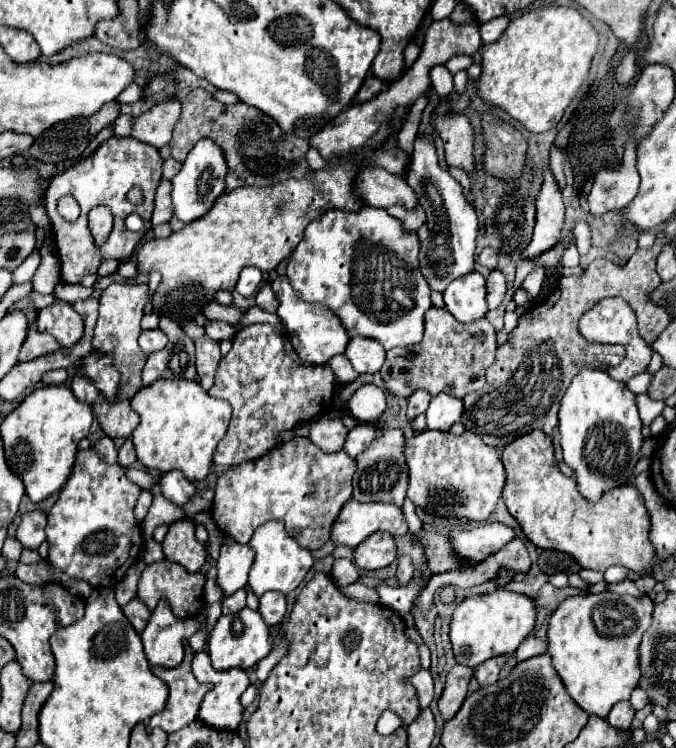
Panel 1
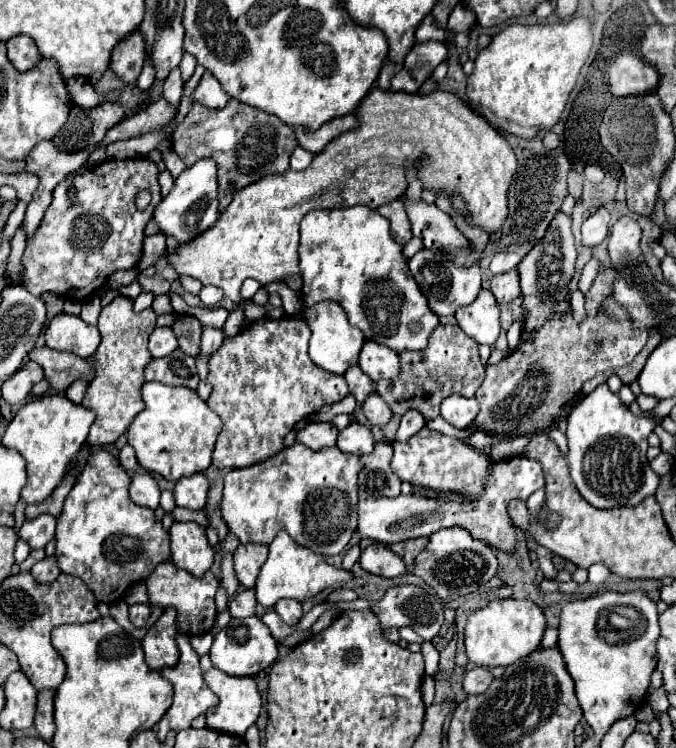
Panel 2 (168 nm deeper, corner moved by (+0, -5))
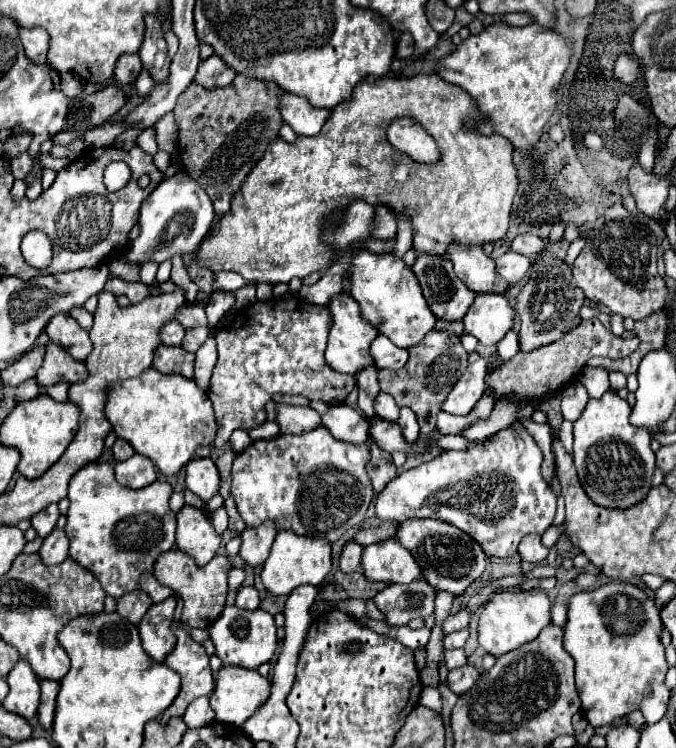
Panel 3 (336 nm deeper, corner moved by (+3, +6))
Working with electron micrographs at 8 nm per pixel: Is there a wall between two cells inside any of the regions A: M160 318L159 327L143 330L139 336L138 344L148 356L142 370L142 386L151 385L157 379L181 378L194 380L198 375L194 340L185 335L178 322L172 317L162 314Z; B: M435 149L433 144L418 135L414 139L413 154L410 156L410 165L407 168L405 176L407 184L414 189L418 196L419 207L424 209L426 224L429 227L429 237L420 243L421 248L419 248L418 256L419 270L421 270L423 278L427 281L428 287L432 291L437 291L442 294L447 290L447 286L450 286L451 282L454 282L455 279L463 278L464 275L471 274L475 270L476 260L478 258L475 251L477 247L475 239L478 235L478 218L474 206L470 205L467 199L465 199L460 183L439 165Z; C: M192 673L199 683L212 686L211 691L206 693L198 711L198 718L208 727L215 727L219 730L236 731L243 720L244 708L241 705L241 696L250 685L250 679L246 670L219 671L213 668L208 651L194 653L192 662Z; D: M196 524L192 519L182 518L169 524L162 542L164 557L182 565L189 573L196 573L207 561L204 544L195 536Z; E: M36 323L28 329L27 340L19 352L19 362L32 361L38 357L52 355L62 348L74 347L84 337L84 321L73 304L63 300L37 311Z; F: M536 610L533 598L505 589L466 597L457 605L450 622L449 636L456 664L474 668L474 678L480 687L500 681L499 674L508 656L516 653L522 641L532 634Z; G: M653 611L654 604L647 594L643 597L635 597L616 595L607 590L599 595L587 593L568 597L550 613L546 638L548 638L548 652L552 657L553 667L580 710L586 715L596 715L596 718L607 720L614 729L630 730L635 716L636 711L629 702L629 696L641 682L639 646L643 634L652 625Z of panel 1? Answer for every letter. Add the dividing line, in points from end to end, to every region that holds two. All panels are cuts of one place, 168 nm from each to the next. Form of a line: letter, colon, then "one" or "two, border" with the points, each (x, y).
A: two, border (159, 326), (167, 337), (166, 344), (159, 350), (150, 352), (147, 355)
B: one
C: one
D: one
E: two, border (35, 325), (42, 332), (50, 334), (62, 347)
F: two, border (508, 655), (491, 656), (474, 668)
G: two, border (628, 700), (617, 702), (610, 709), (606, 717), (607, 719)

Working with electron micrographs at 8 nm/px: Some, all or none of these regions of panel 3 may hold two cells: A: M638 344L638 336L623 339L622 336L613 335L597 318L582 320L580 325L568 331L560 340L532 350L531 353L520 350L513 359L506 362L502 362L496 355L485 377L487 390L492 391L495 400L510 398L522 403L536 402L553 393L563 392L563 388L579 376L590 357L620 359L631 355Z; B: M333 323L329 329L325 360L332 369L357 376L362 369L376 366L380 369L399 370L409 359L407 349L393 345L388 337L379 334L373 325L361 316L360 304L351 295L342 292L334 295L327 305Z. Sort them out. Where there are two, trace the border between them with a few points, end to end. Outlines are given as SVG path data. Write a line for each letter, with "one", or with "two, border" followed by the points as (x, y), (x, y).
A: one
B: two, border (378, 333), (369, 346), (369, 353), (375, 365)

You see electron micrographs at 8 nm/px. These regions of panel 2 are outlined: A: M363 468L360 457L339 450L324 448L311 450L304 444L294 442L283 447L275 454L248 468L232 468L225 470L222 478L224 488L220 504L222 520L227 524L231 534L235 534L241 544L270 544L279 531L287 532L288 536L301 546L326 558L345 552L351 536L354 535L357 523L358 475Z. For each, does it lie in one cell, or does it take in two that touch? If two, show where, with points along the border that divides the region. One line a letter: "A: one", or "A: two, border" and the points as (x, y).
A: one

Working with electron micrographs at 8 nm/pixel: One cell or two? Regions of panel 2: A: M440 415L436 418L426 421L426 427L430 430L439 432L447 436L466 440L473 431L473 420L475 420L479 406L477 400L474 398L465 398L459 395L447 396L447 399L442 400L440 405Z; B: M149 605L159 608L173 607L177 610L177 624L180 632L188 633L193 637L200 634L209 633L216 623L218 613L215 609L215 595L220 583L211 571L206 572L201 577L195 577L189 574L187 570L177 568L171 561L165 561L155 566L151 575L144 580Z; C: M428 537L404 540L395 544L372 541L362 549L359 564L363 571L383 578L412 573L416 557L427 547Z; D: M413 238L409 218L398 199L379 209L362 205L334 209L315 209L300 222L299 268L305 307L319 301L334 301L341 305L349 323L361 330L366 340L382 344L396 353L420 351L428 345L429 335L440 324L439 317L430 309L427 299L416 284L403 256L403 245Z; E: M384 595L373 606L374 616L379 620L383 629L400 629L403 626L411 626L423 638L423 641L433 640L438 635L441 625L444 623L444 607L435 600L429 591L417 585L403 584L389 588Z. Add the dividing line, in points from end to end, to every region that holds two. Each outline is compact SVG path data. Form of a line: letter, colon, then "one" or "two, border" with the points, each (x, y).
A: two, border (439, 415), (452, 426), (459, 429), (472, 429)
B: one
C: two, border (389, 545), (388, 547), (404, 563), (406, 572)
D: two, border (376, 211), (386, 219), (391, 235), (402, 245)
E: one

